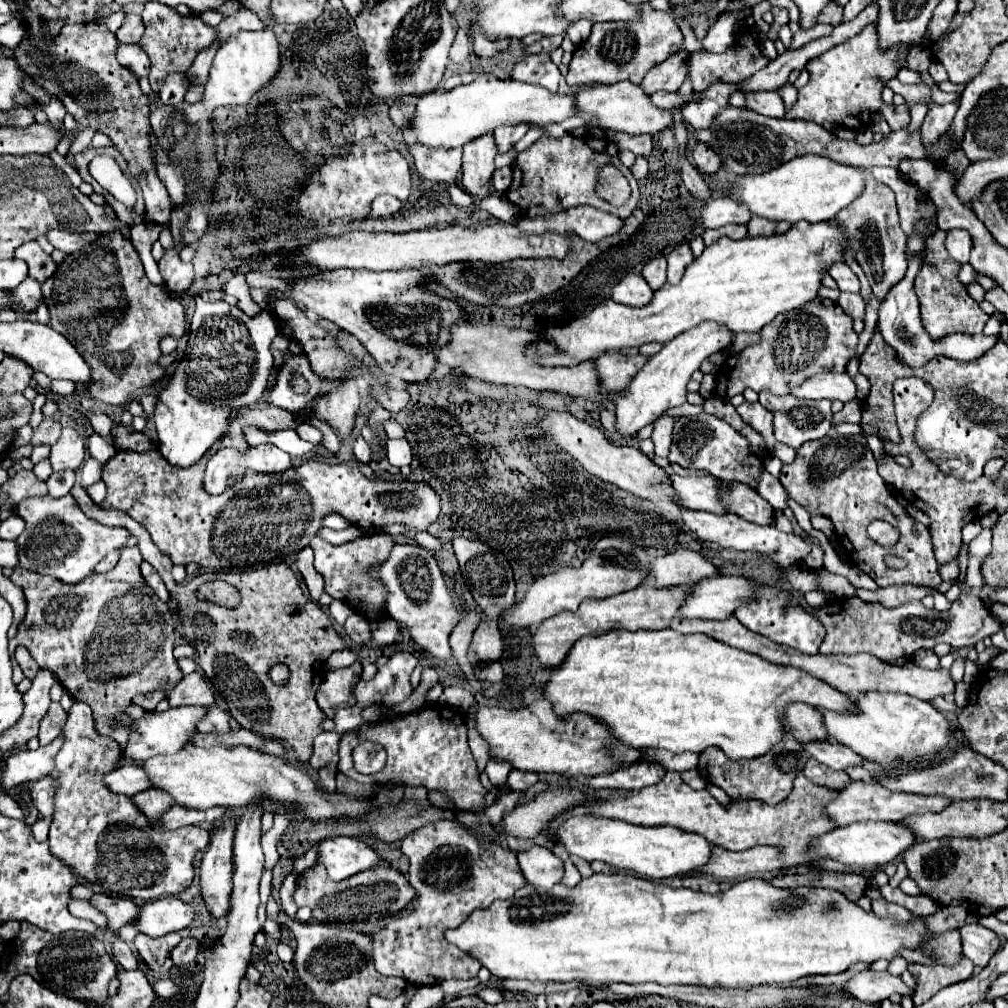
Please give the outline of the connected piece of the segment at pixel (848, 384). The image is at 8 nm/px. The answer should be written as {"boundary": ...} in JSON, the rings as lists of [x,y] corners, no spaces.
{"boundary":[[[820,373],[792,391],[792,395],[802,399],[828,399],[848,403],[856,399],[856,383],[848,373]]]}

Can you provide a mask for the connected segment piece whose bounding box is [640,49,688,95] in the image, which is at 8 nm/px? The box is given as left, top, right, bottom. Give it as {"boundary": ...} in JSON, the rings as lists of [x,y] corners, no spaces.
{"boundary":[[[680,49],[674,57],[656,65],[654,69],[650,69],[650,73],[640,83],[642,89],[650,95],[660,89],[676,91],[686,77],[686,59],[688,59],[688,53],[684,49]]]}

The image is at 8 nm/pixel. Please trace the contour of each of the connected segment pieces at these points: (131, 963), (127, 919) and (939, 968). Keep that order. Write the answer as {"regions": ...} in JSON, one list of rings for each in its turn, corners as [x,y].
{"regions":[[[[120,939],[114,941],[114,945],[112,945],[112,955],[114,955],[116,963],[118,963],[122,969],[136,969],[136,967],[138,967],[138,959],[136,959],[136,955],[132,953],[130,945],[124,943],[124,941],[120,941]]],[[[94,895],[92,905],[106,913],[108,927],[118,931],[124,925],[130,925],[138,919],[138,905],[126,897],[108,897],[108,895]]],[[[962,957],[962,961],[954,967],[946,965],[908,965],[908,971],[918,979],[918,987],[914,993],[914,1005],[922,1005],[932,995],[936,995],[942,987],[948,987],[952,983],[964,981],[972,977],[974,965],[970,959]]]]}

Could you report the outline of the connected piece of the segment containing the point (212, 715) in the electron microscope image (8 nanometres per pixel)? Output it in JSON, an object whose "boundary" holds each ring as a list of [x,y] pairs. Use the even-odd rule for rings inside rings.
{"boundary":[[[216,705],[206,707],[206,719],[200,723],[200,733],[228,733],[230,731],[230,715],[218,709]]]}

